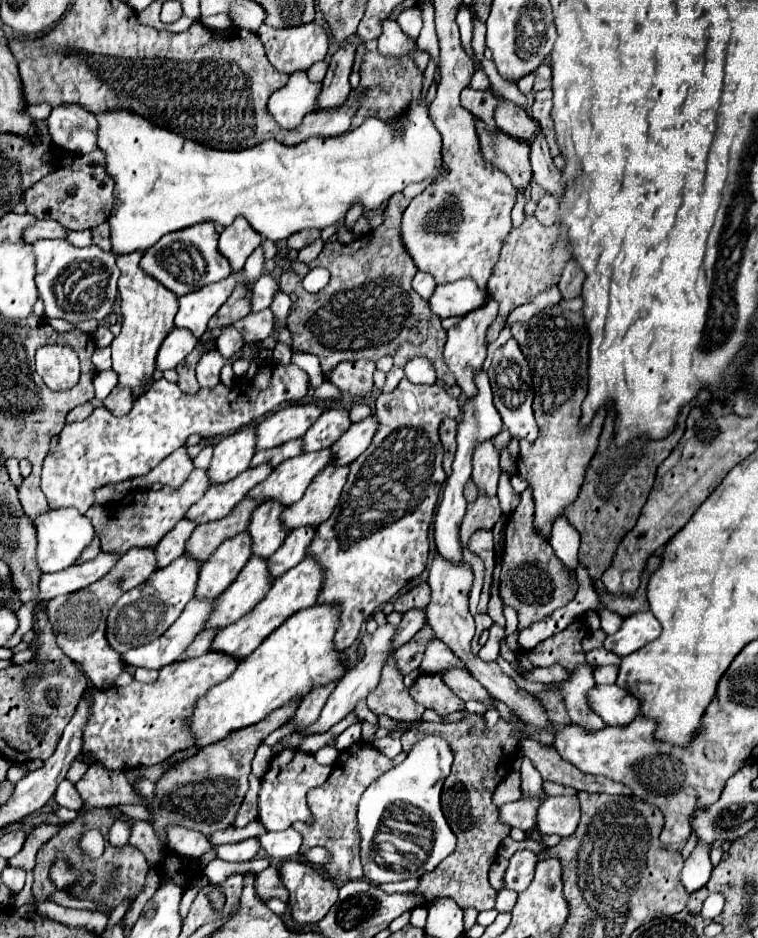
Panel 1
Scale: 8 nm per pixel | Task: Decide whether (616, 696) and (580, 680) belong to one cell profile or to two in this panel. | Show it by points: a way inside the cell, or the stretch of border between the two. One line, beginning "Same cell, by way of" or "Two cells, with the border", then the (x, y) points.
Two cells, with the border (597, 685), (589, 690), (586, 699), (589, 708), (595, 714), (598, 714), (602, 721), (606, 722), (607, 726)

